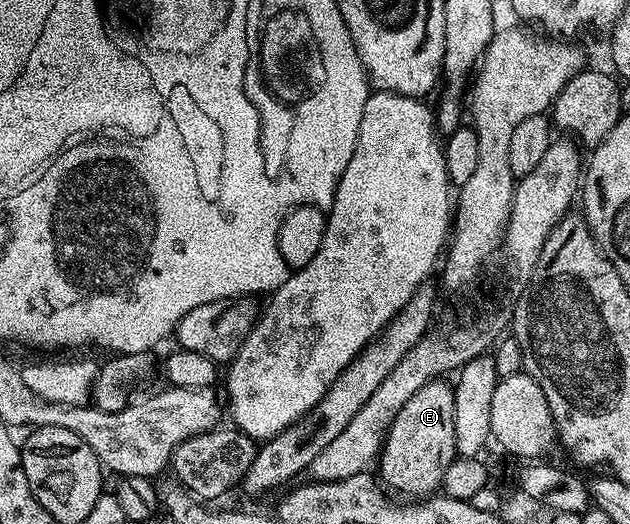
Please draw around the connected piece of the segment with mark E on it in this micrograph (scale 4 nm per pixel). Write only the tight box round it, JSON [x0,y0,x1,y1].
[381,379,454,499]

